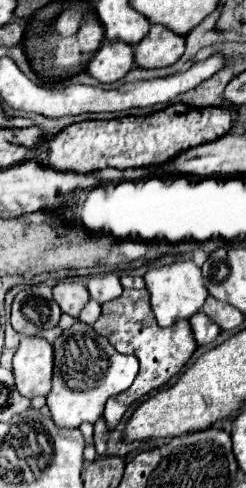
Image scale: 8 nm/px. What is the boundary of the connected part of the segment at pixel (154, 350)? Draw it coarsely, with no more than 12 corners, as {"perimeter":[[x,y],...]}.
{"perimeter":[[148,289],[102,305],[94,331],[134,355],[132,387],[106,403],[114,431],[136,399],[166,385],[196,351],[188,319],[158,327]]}

